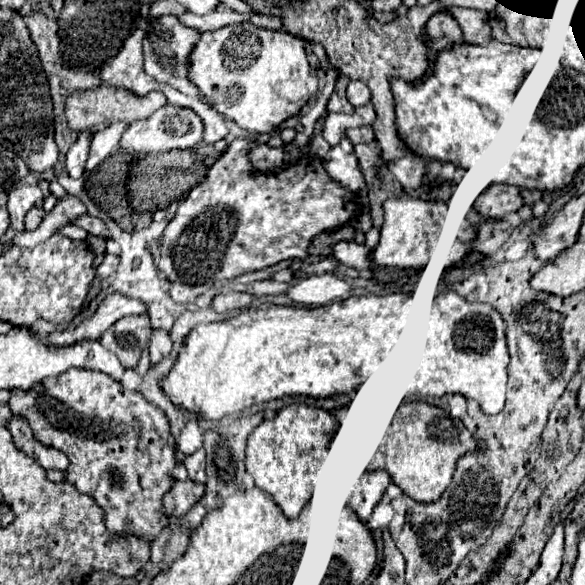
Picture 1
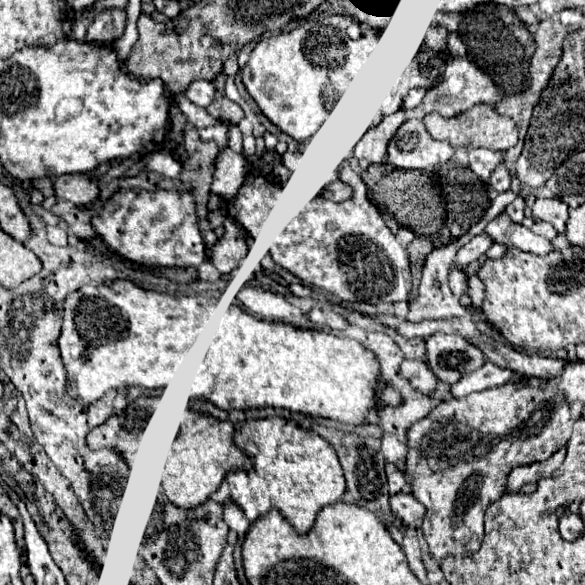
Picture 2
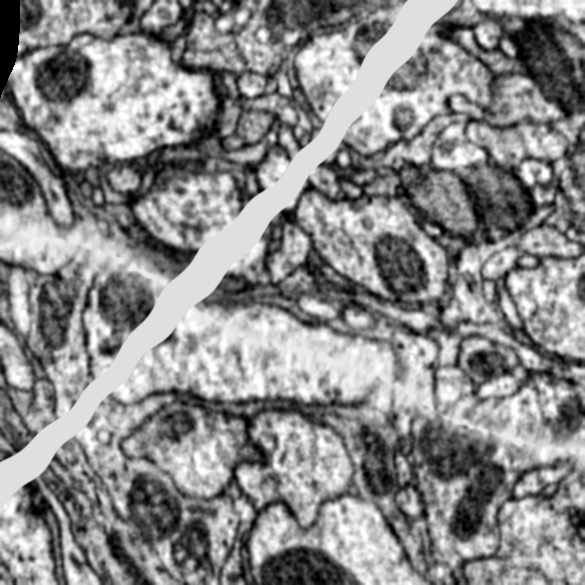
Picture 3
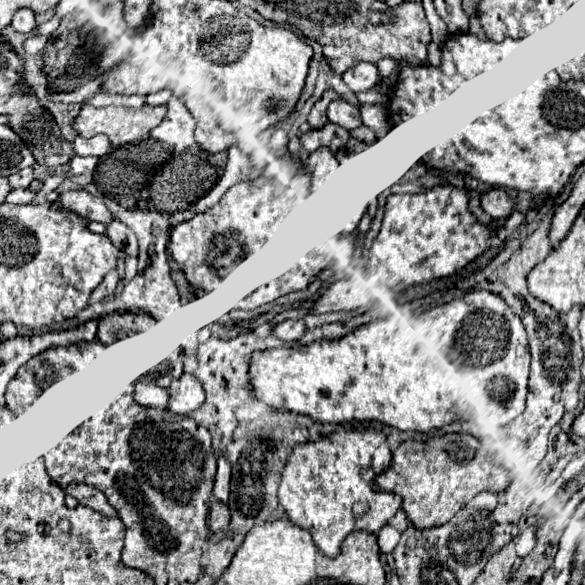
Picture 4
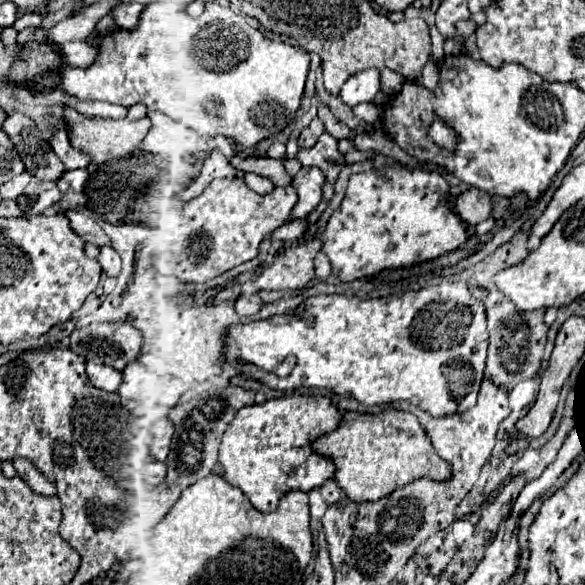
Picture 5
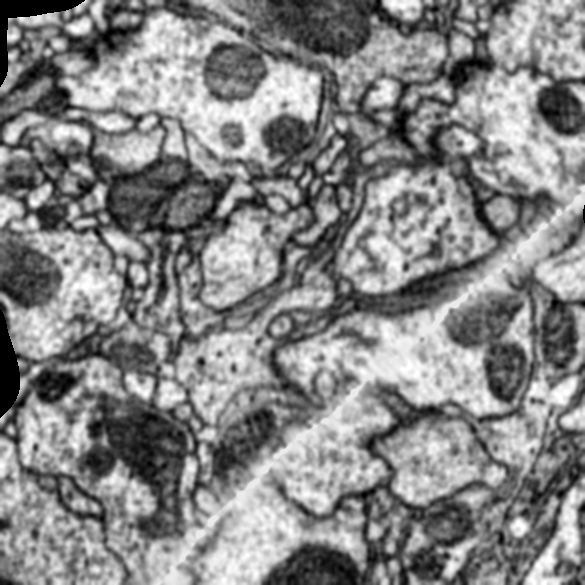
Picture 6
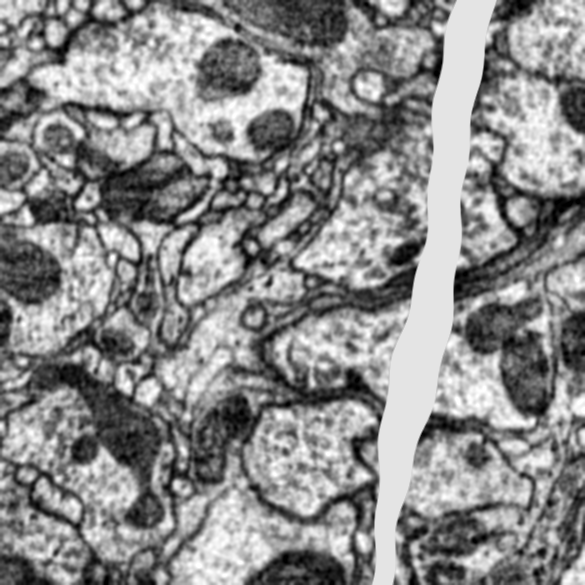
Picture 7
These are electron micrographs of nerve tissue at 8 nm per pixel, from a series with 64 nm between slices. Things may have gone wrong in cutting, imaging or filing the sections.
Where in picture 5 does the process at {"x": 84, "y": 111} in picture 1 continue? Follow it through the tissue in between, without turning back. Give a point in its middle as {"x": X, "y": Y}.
{"x": 103, "y": 140}

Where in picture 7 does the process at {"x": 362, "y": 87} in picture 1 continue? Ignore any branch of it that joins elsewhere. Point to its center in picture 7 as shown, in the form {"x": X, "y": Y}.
{"x": 370, "y": 87}

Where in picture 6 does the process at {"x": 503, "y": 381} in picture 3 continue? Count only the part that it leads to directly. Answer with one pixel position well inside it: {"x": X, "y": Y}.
{"x": 141, "y": 386}

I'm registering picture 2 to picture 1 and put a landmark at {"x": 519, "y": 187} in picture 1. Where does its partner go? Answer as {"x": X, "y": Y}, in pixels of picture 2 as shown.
{"x": 59, "y": 172}

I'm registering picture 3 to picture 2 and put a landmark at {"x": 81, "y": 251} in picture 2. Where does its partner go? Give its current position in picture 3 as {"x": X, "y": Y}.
{"x": 130, "y": 240}

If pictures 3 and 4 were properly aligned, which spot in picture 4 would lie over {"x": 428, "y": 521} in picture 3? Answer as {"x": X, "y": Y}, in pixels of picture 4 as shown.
{"x": 196, "y": 538}

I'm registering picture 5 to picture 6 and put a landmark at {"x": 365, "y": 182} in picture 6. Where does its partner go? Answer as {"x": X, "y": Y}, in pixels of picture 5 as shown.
{"x": 345, "y": 169}

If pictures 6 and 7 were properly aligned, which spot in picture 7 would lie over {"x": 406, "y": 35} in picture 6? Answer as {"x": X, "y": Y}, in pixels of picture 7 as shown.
{"x": 385, "y": 26}

